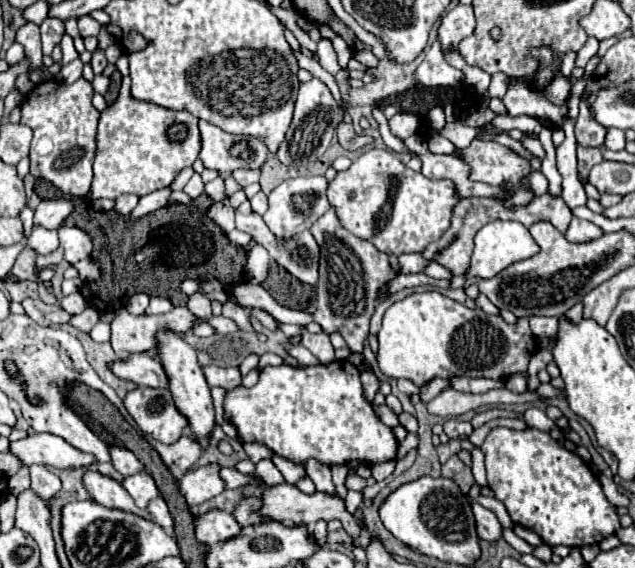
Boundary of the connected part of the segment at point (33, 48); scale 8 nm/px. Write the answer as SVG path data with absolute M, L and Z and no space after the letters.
M24 24L18 34L16 42L20 42L26 48L26 56L30 58L30 66L42 66L43 81L51 80L52 76L48 74L47 68L42 64L42 50L40 50L40 30L36 24Z

